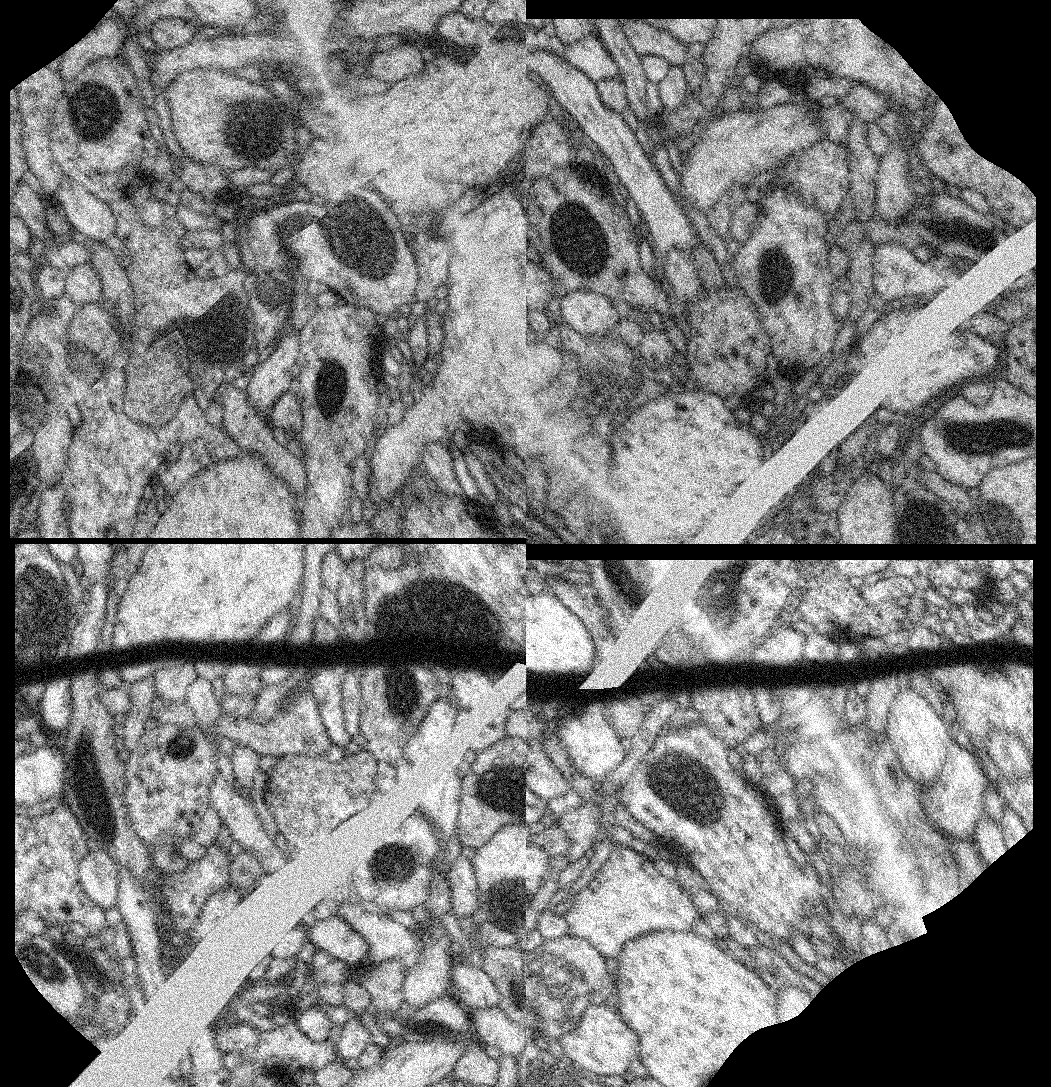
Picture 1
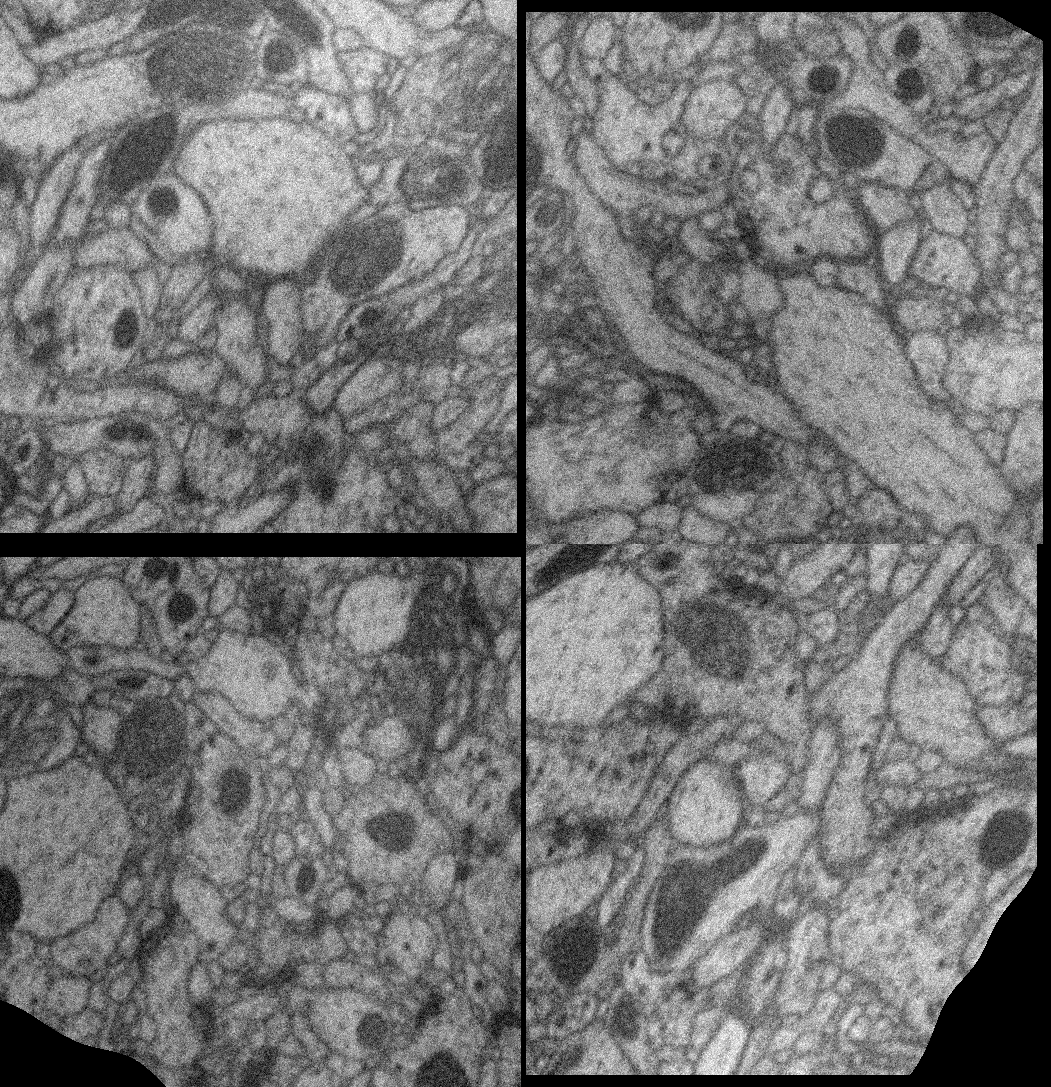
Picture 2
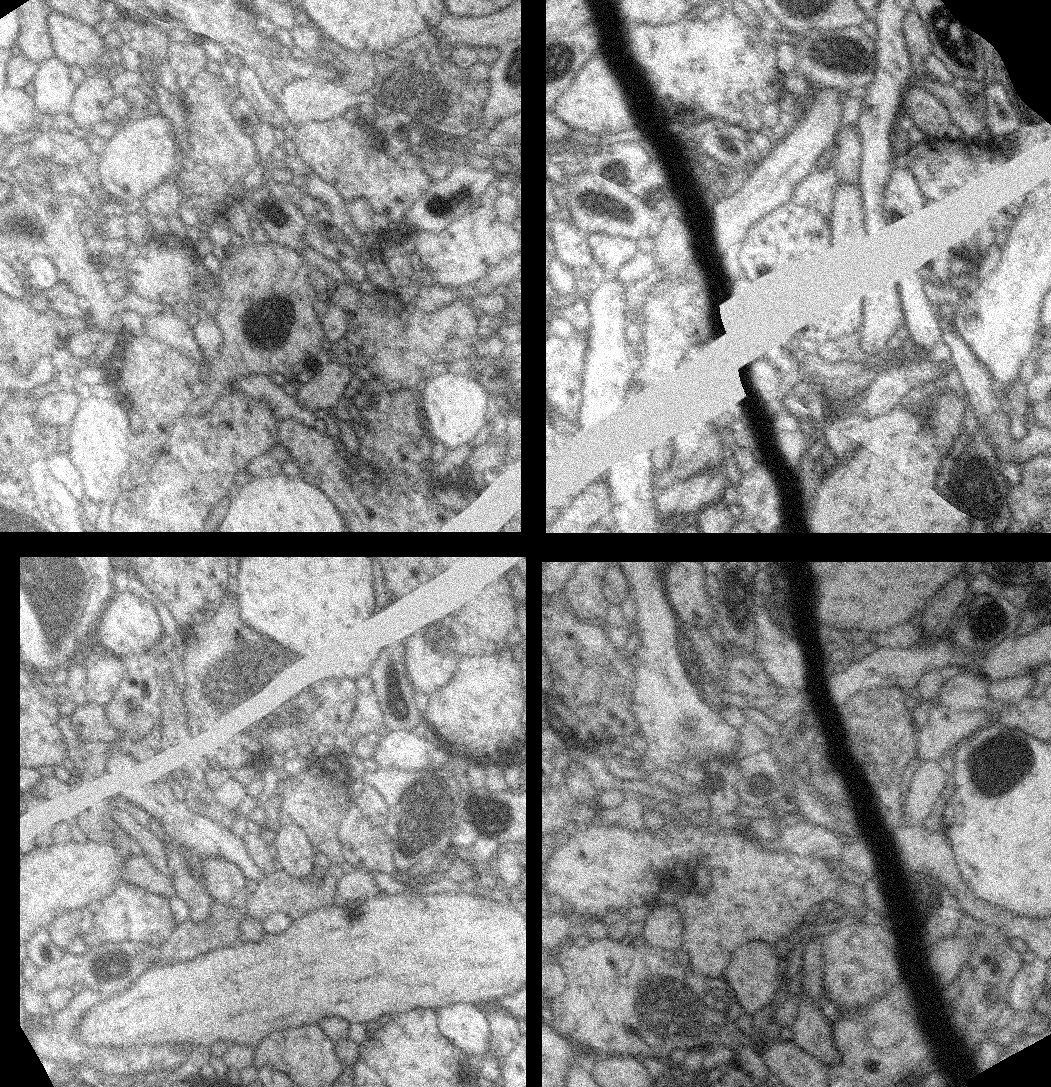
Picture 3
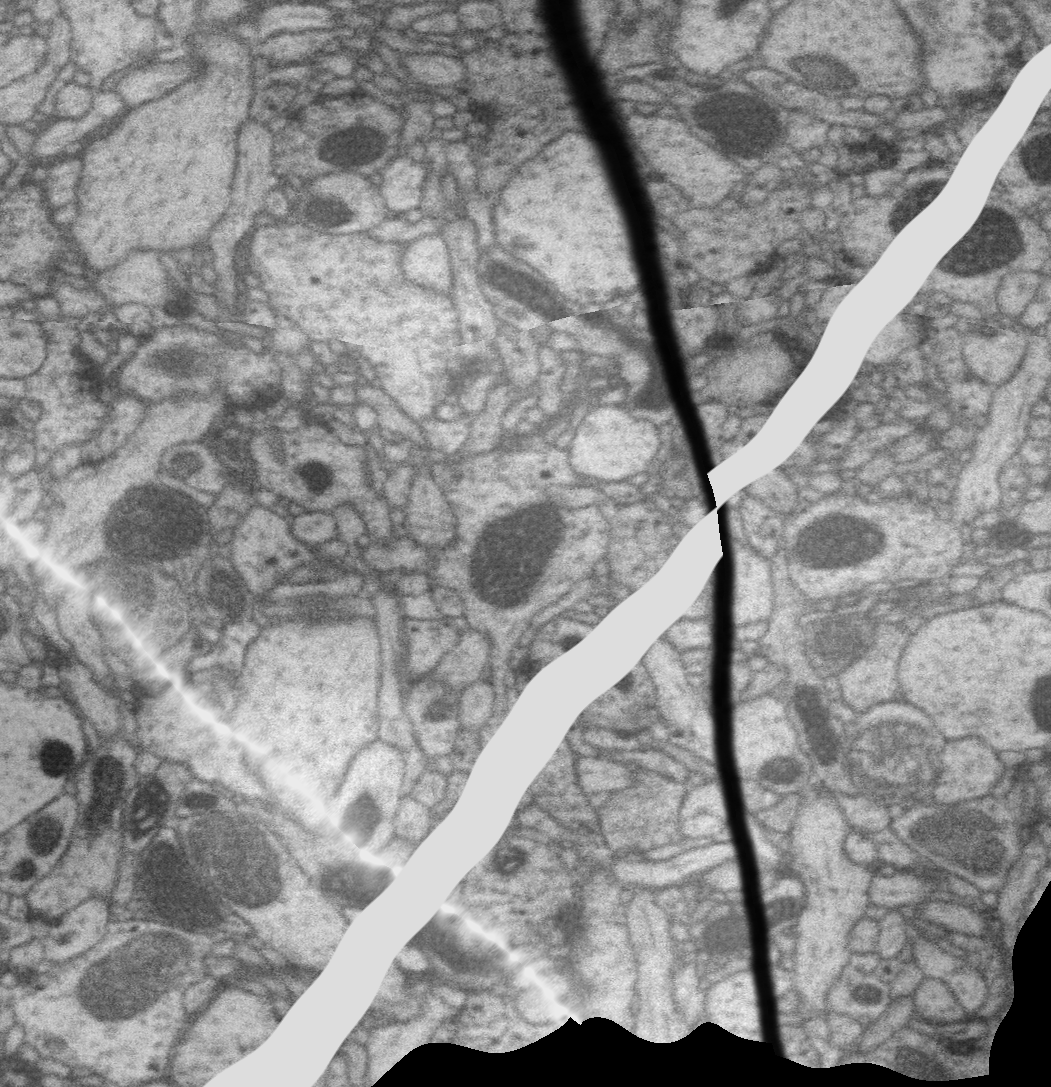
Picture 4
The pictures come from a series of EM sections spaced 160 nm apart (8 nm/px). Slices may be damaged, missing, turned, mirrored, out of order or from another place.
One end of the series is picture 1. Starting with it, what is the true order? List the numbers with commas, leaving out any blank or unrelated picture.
1, 4, 2, 3

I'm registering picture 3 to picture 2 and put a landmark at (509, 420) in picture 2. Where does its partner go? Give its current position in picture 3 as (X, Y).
(553, 655)

